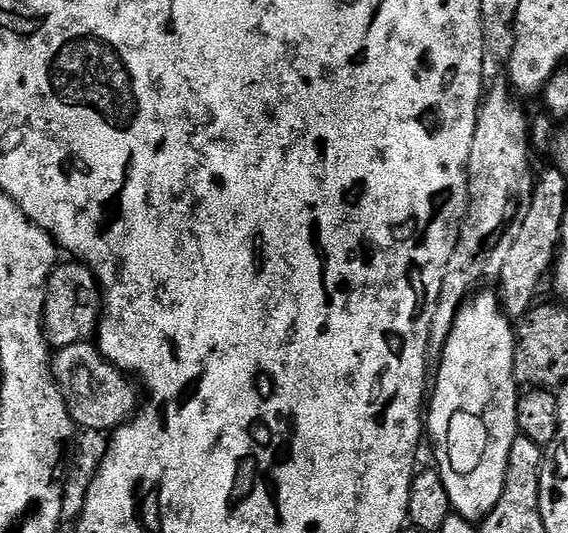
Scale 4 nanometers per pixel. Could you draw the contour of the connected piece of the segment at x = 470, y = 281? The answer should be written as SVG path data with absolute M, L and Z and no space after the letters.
M489 87L480 110L476 113L474 142L470 146L468 159L466 211L460 222L460 234L456 237L452 257L444 271L444 278L440 281L440 301L433 312L431 309L426 324L427 351L432 354L443 352L456 312L469 293L477 287L475 284L486 279L491 272L492 275L499 273L501 257L506 249L503 243L500 245L499 236L516 208L512 199L519 192L531 193L534 187L533 181L528 181L530 128L528 124L524 125L521 114L508 97L509 89L504 88Z

